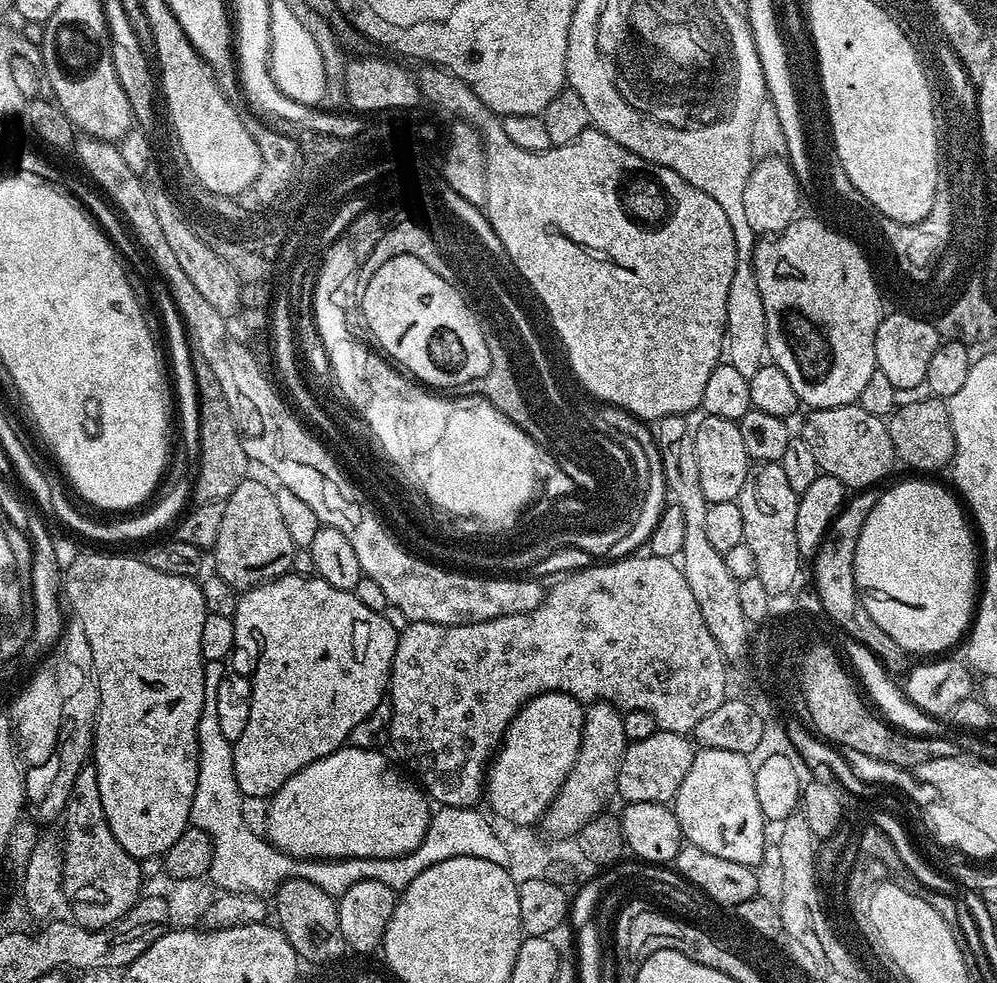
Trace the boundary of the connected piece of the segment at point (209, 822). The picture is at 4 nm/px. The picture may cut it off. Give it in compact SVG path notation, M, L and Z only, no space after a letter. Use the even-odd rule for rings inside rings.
M210 660L204 666L204 705L198 718L198 786L194 790L191 827L206 830L212 836L214 858L210 862L208 876L220 892L237 892L247 896L263 896L275 893L280 884L288 879L305 879L312 882L326 894L338 898L350 886L358 882L373 880L391 888L402 890L422 870L446 858L469 856L486 858L486 862L506 865L510 854L504 845L505 837L488 825L482 813L471 808L441 807L440 813L429 819L428 827L420 845L404 856L394 856L390 860L374 858L354 858L353 860L300 860L279 852L259 831L253 831L242 816L240 787L234 778L233 741L224 733L220 721L220 683L225 683L225 661Z

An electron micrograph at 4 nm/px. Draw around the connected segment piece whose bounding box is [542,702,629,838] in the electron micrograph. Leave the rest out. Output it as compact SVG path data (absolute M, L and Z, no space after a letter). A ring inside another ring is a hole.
M611 702L593 703L585 711L584 722L578 758L542 818L542 825L552 836L575 837L579 829L591 821L591 814L607 805L616 792L620 759L624 757L625 747L629 743L623 729L621 709Z

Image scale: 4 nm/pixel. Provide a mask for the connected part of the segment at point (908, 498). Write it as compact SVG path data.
M928 478L922 479L926 480L904 480L901 484L896 484L893 488L886 489L884 493L881 491L877 495L874 510L870 510L870 514L866 518L866 526L862 526L862 534L858 534L858 550L854 554L854 578L856 579L856 591L860 593L860 607L866 610L872 623L877 624L890 638L894 638L894 642L898 642L898 646L902 646L910 654L916 654L916 652L940 652L936 654L944 654L947 653L944 651L951 644L959 642L960 635L962 635L962 640L974 619L974 609L978 604L978 568L976 572L978 544L974 539L973 525L970 523L961 501L951 491L948 493L942 485L931 484L928 481L931 479Z

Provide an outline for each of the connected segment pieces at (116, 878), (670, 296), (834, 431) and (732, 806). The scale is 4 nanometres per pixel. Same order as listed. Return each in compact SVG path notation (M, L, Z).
M95 763L84 764L76 772L74 786L62 817L63 899L72 903L71 919L83 928L107 928L135 908L142 896L146 876L140 873L141 861L122 850L122 842L114 838L102 810L102 794L98 794Z
M439 66L421 68L424 68L418 72L421 97L425 101L437 104L440 108L445 108L448 112L457 112L455 115L459 119L473 124L477 132L482 135L488 158L487 220L501 239L502 246L513 252L520 268L528 273L528 279L539 289L540 296L547 300L548 308L555 317L556 327L563 333L561 343L572 348L572 364L576 364L576 373L584 376L584 384L588 384L588 388L596 388L596 393L606 398L605 405L621 408L629 417L639 418L644 422L647 422L646 420L657 422L664 416L684 416L689 414L688 412L697 411L702 402L702 394L706 391L706 381L710 379L710 374L714 374L717 364L722 360L730 282L736 272L738 232L730 226L726 210L722 210L722 206L718 206L718 202L710 198L710 194L690 186L690 182L686 182L674 170L638 158L638 154L618 146L614 138L599 132L595 126L589 126L583 134L574 138L574 142L557 144L547 152L522 150L522 146L514 146L514 142L506 134L503 119L481 102L478 94L474 94L474 90L465 80L458 78L447 68Z
M859 403L843 404L837 408L813 408L804 420L803 440L814 454L819 471L838 478L845 489L868 490L884 480L898 464L894 442L888 425L881 417L862 410Z
M699 749L692 757L690 770L686 770L686 778L682 778L682 786L678 786L674 811L681 837L687 843L718 854L718 858L749 866L765 859L766 821L758 806L758 794L754 794L754 765L748 756L730 750Z

